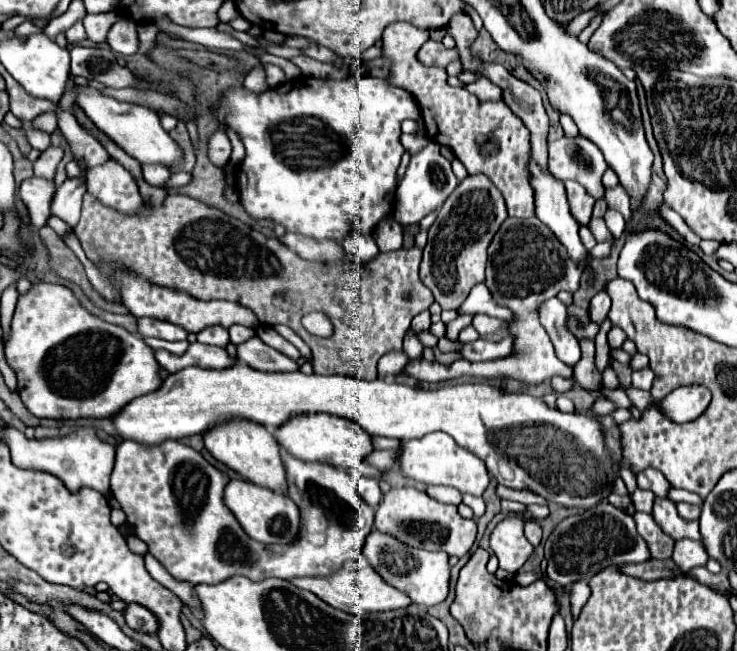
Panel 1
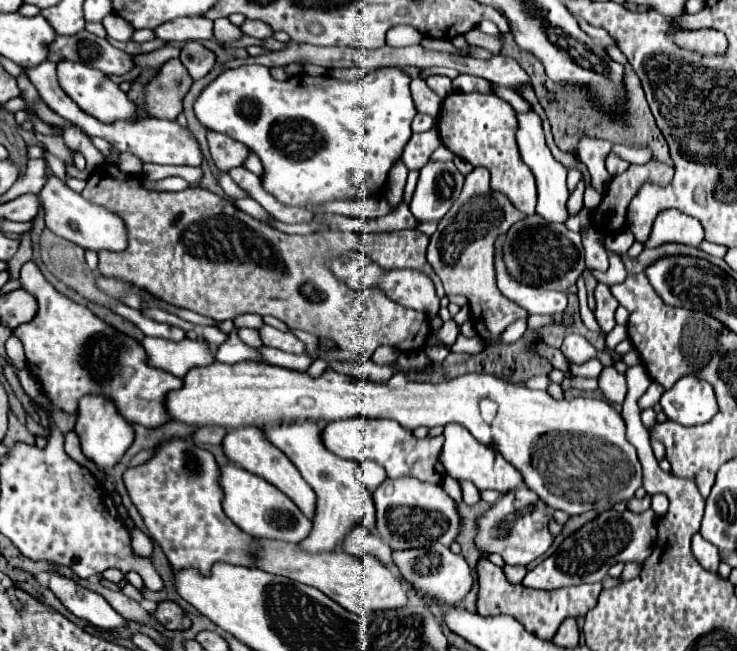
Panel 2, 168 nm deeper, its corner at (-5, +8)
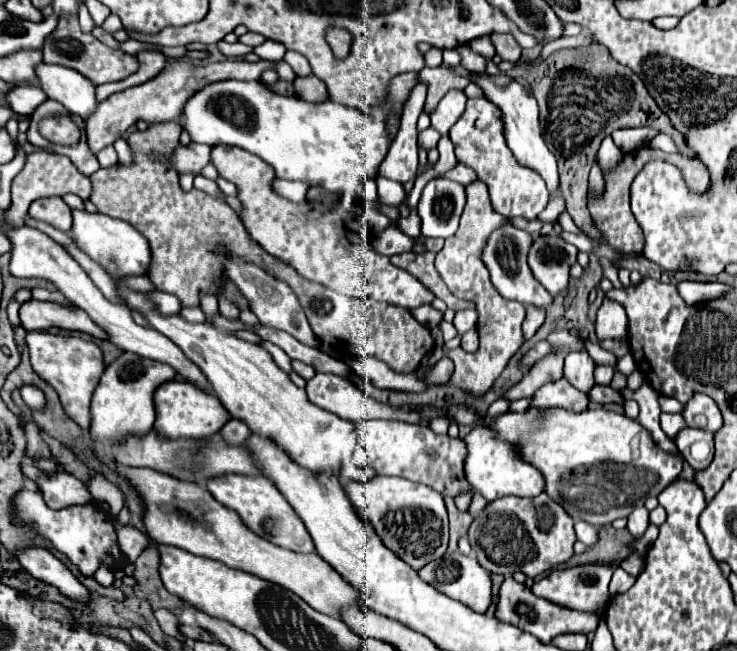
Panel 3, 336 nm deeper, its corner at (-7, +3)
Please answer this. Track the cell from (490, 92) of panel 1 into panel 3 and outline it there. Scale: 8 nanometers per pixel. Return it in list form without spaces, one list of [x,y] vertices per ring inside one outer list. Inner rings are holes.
[[[424,67],[420,71],[420,79],[428,83],[428,95],[426,95],[426,101],[424,101],[424,113],[432,113],[432,111],[438,105],[444,91],[448,89],[464,89],[466,87],[466,79],[460,77],[460,75],[454,75],[450,71],[444,71],[442,67],[440,69],[430,69],[430,67]]]

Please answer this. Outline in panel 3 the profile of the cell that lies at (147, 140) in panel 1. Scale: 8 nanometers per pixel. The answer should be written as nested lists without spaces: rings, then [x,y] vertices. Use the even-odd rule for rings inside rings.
[[[46,63],[40,65],[36,73],[44,93],[50,99],[62,103],[70,113],[88,119],[90,113],[94,113],[94,109],[98,107],[96,85],[92,81],[86,81],[82,73]]]

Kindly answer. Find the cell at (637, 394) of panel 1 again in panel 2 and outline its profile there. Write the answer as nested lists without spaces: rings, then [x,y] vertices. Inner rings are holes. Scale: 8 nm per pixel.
[[[684,376],[666,390],[660,398],[660,406],[666,416],[682,426],[698,426],[710,422],[716,412],[716,396],[708,382],[696,380],[696,376]]]

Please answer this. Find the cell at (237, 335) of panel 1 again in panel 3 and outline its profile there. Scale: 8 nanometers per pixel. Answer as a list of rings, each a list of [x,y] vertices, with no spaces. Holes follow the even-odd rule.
[[[260,341],[260,347],[264,347],[264,349],[272,355],[274,363],[276,363],[282,371],[286,371],[286,373],[292,371],[292,367],[290,367],[290,359],[288,359],[276,345],[272,345],[272,343],[268,343],[268,341]]]

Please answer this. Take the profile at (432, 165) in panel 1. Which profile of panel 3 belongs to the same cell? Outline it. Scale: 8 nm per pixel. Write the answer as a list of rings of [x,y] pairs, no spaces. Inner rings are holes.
[[[444,177],[428,181],[418,201],[422,235],[442,239],[454,235],[464,203],[466,203],[466,191],[462,185]]]

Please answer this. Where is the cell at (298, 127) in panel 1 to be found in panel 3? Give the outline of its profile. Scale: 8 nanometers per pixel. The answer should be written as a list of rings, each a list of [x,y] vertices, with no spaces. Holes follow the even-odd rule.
[[[418,71],[398,73],[398,77],[390,79],[382,105],[376,105],[372,115],[366,115],[360,109],[346,107],[334,99],[326,99],[322,103],[310,103],[300,99],[298,95],[284,97],[274,93],[262,81],[218,81],[204,87],[194,97],[190,97],[190,101],[182,111],[182,127],[188,129],[192,141],[208,143],[212,147],[220,143],[236,145],[262,157],[266,163],[274,167],[278,179],[304,181],[310,187],[322,187],[326,191],[336,193],[346,191],[348,187],[360,187],[366,177],[378,175],[378,167],[384,161],[392,143],[388,131],[388,119],[402,117],[402,109],[416,83],[418,83]]]

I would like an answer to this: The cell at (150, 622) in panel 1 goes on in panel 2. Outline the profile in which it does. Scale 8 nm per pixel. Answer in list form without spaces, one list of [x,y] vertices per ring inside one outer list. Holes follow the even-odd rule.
[[[160,602],[158,604],[158,608],[156,608],[156,612],[154,612],[154,618],[162,624],[162,626],[166,626],[168,630],[188,630],[190,626],[192,626],[192,622],[190,622],[190,618],[184,614],[184,610],[178,606],[178,604],[174,604],[174,602]]]

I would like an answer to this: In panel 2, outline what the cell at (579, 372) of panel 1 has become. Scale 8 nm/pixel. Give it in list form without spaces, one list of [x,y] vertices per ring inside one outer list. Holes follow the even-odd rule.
[[[604,368],[598,382],[600,382],[600,390],[604,392],[604,396],[610,402],[614,402],[614,404],[624,402],[624,398],[626,398],[626,378],[622,374],[618,374],[616,368]]]

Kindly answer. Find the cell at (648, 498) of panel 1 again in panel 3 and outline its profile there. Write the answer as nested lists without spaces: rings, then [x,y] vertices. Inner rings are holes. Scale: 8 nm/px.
[[[638,507],[634,509],[632,515],[628,515],[628,531],[634,537],[640,537],[648,527],[648,509],[646,507]]]

